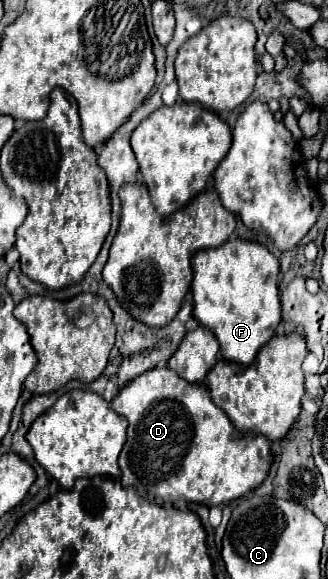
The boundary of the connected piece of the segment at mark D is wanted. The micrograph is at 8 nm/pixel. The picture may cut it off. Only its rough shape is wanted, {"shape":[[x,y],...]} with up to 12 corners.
{"shape":[[131,380],[123,486],[219,506],[269,472],[205,384]]}

